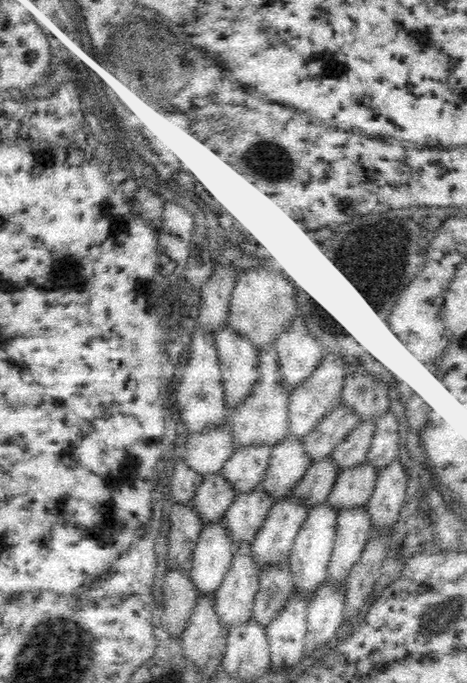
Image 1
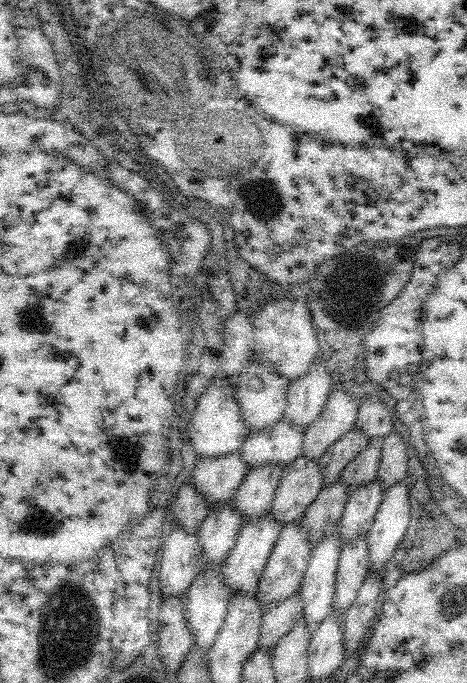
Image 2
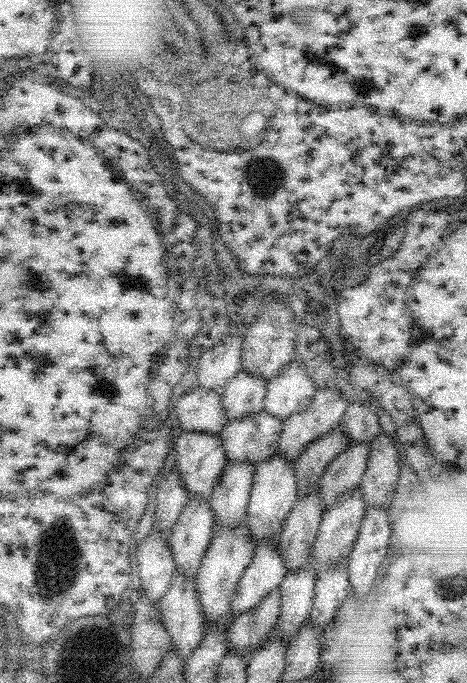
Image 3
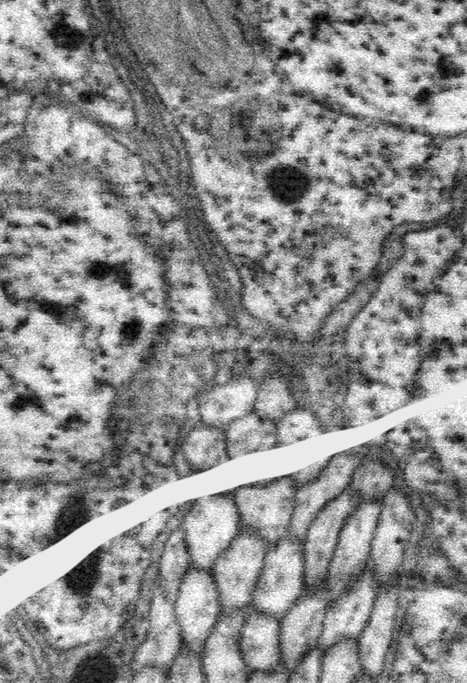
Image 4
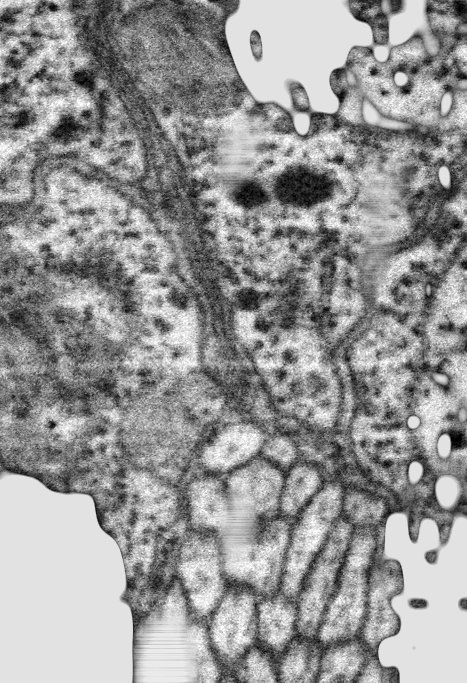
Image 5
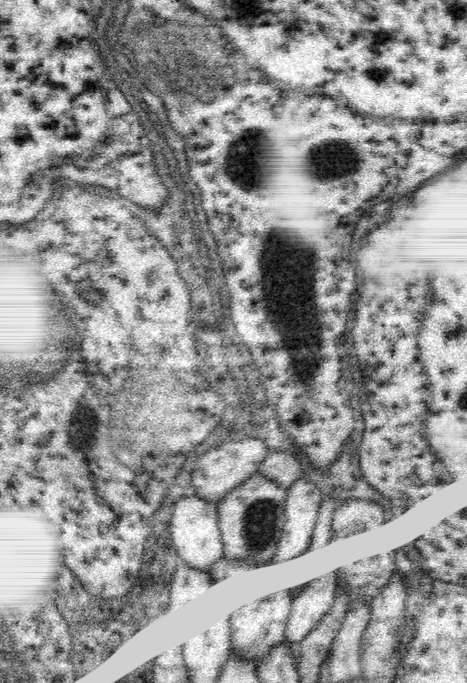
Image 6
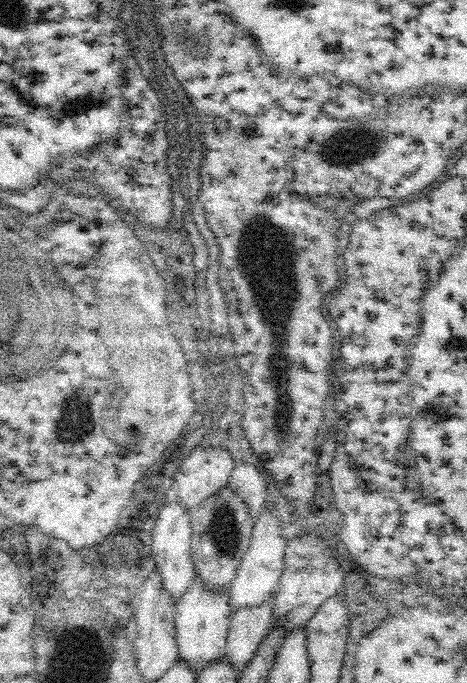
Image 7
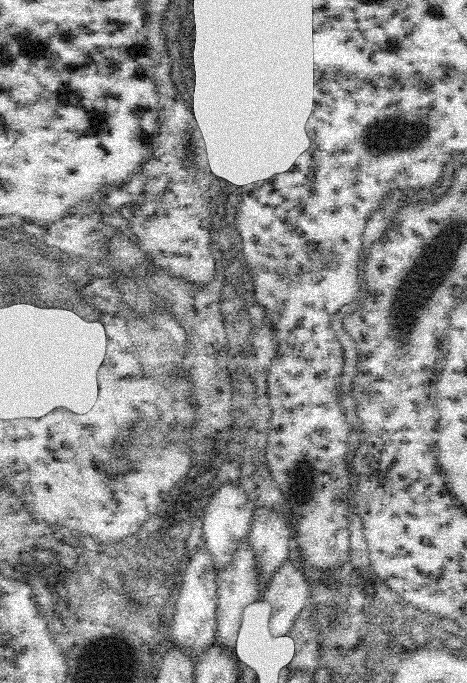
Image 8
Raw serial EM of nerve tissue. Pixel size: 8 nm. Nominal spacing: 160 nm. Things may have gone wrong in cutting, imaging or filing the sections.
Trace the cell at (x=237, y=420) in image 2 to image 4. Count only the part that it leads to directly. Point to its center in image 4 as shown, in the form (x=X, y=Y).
(x=205, y=450)

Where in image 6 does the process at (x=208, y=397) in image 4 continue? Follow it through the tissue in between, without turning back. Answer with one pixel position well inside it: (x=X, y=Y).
(x=222, y=471)

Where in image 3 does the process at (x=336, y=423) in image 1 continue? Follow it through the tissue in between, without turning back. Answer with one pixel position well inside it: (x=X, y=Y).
(x=310, y=467)

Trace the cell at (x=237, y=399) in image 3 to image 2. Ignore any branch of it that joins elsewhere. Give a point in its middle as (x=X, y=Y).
(x=262, y=394)

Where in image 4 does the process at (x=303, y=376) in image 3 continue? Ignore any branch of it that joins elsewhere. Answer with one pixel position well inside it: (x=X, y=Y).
(x=298, y=435)

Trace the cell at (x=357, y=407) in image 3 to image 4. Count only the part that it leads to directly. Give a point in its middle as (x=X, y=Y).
(x=372, y=480)

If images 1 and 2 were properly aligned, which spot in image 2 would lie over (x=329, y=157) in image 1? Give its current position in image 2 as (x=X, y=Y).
(x=315, y=173)

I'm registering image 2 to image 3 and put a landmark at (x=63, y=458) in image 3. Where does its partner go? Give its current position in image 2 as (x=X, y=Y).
(x=76, y=497)

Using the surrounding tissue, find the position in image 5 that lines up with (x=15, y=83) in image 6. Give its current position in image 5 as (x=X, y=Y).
(x=21, y=85)

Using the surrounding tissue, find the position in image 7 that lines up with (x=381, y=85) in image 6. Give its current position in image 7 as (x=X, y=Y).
(x=369, y=77)

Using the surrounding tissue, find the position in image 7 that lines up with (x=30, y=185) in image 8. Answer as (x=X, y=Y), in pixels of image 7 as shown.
(x=15, y=165)

